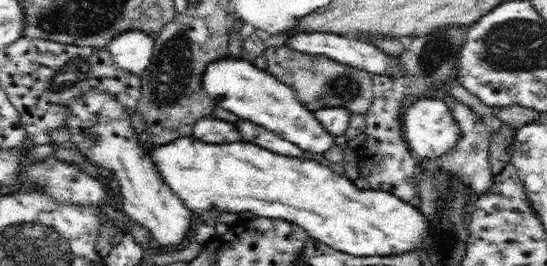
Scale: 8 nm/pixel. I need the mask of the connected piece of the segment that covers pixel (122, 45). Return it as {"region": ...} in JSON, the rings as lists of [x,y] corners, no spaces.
{"region":[[[131,29],[115,35],[107,46],[117,67],[141,76],[151,63],[154,35]]]}

